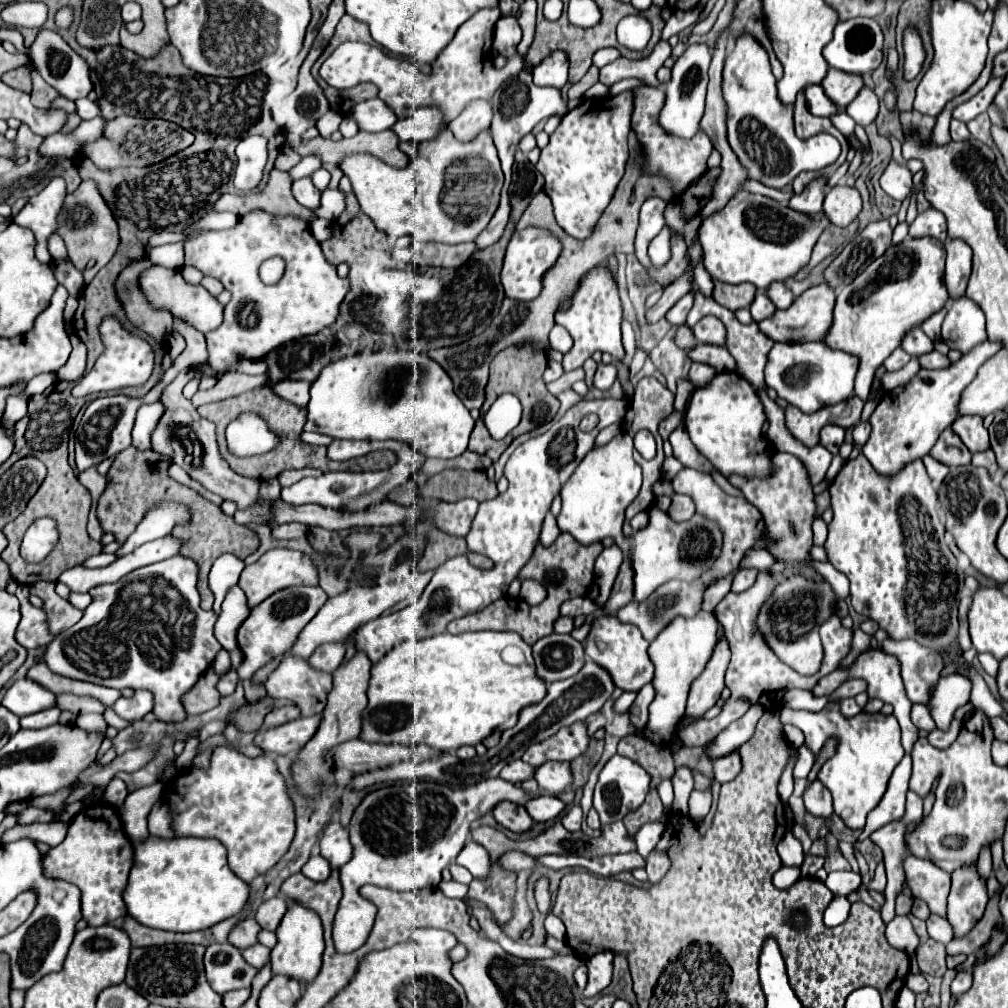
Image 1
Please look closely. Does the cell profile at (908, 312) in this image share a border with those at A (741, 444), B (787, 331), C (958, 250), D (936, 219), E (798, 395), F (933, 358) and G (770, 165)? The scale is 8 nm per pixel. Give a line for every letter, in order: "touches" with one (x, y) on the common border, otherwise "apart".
A: apart
B: touches (832, 316)
C: touches (944, 271)
D: touches (926, 236)
E: touches (846, 353)
F: apart
G: apart

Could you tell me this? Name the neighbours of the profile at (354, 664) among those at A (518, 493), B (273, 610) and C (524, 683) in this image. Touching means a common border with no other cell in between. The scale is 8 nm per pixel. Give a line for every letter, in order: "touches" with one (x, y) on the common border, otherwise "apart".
A: touches (366, 655)
B: apart
C: touches (366, 700)

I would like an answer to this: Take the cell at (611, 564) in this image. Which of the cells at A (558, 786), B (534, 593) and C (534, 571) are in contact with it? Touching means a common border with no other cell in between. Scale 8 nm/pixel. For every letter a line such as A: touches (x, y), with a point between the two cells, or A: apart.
A: apart
B: apart
C: touches (593, 568)

